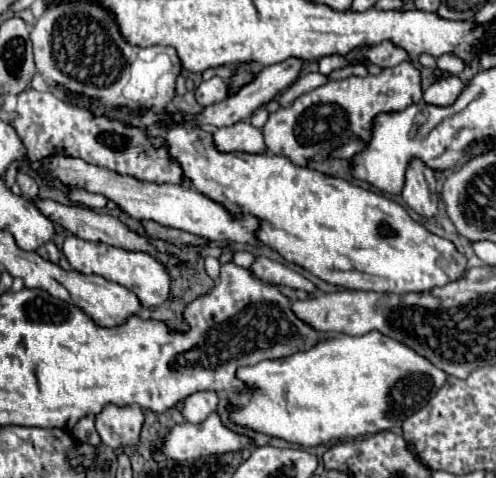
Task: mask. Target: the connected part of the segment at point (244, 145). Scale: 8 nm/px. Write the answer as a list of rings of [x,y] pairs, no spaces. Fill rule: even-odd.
[[[237,122],[233,126],[219,128],[213,134],[213,140],[217,148],[221,148],[221,152],[233,152],[233,150],[265,152],[261,130],[251,126],[249,122]]]

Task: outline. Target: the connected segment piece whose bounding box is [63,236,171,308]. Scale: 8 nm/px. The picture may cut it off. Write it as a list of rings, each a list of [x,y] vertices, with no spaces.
[[[67,236],[63,242],[63,254],[69,260],[73,270],[81,274],[97,274],[97,276],[103,276],[105,280],[125,286],[139,298],[141,306],[145,308],[161,306],[169,298],[169,288],[171,288],[169,272],[159,258],[147,252],[135,252],[135,250],[125,250],[119,246],[105,244],[105,242],[89,242],[77,236]]]

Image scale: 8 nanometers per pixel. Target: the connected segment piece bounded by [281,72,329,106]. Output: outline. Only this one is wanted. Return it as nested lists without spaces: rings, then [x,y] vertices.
[[[315,72],[315,74],[305,74],[305,76],[301,76],[297,82],[293,82],[291,84],[291,88],[289,90],[285,90],[281,96],[285,96],[285,102],[283,102],[283,98],[281,98],[281,104],[285,104],[285,106],[289,106],[297,96],[301,96],[301,94],[305,94],[305,92],[311,92],[311,90],[315,90],[315,88],[319,88],[319,86],[323,86],[323,84],[327,84],[327,76],[321,76],[319,72]]]

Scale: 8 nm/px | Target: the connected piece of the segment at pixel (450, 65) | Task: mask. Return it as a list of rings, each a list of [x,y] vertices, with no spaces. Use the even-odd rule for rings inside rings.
[[[441,56],[437,58],[437,66],[449,74],[459,74],[465,68],[465,64],[457,56]]]

